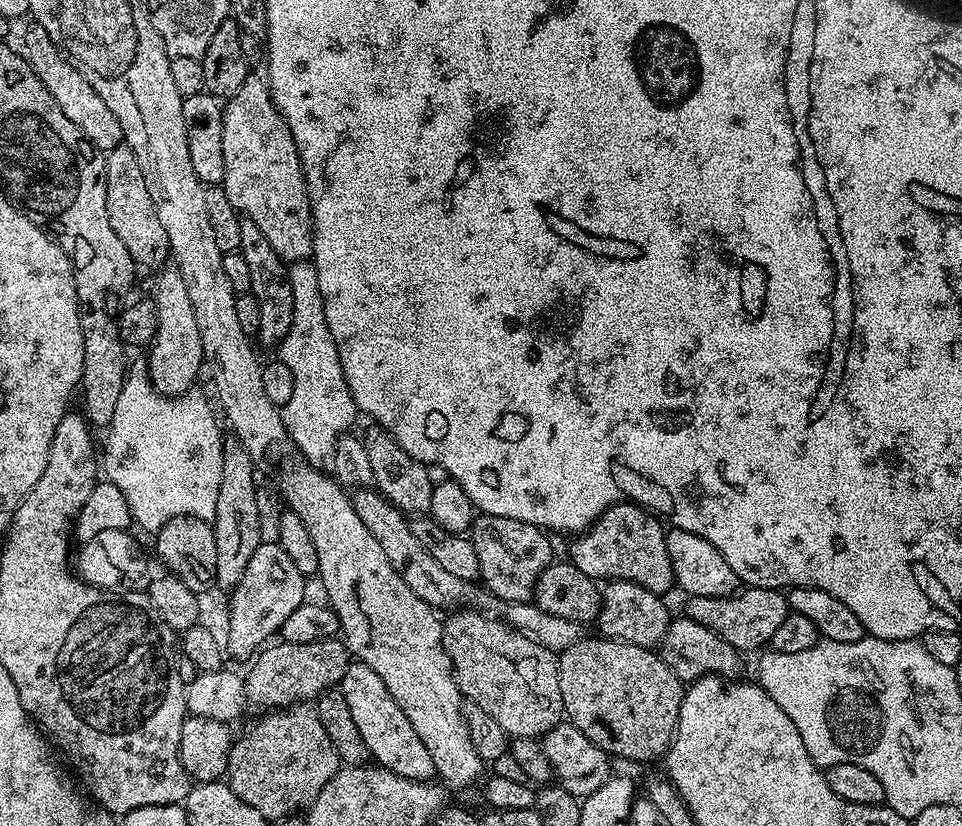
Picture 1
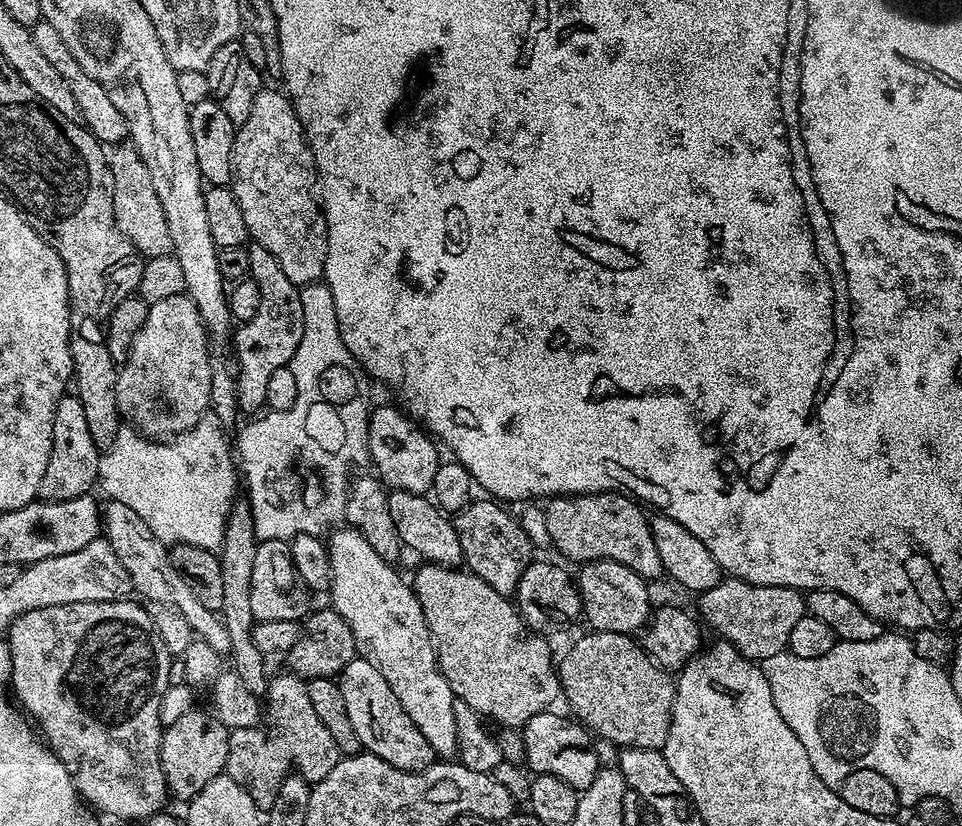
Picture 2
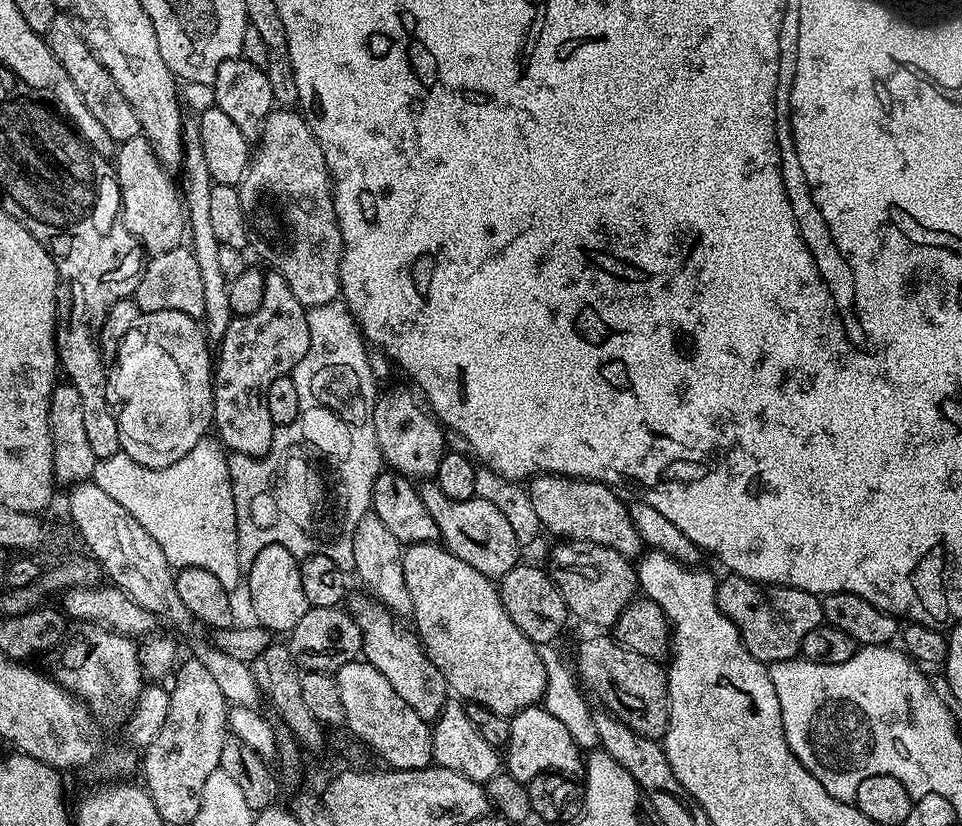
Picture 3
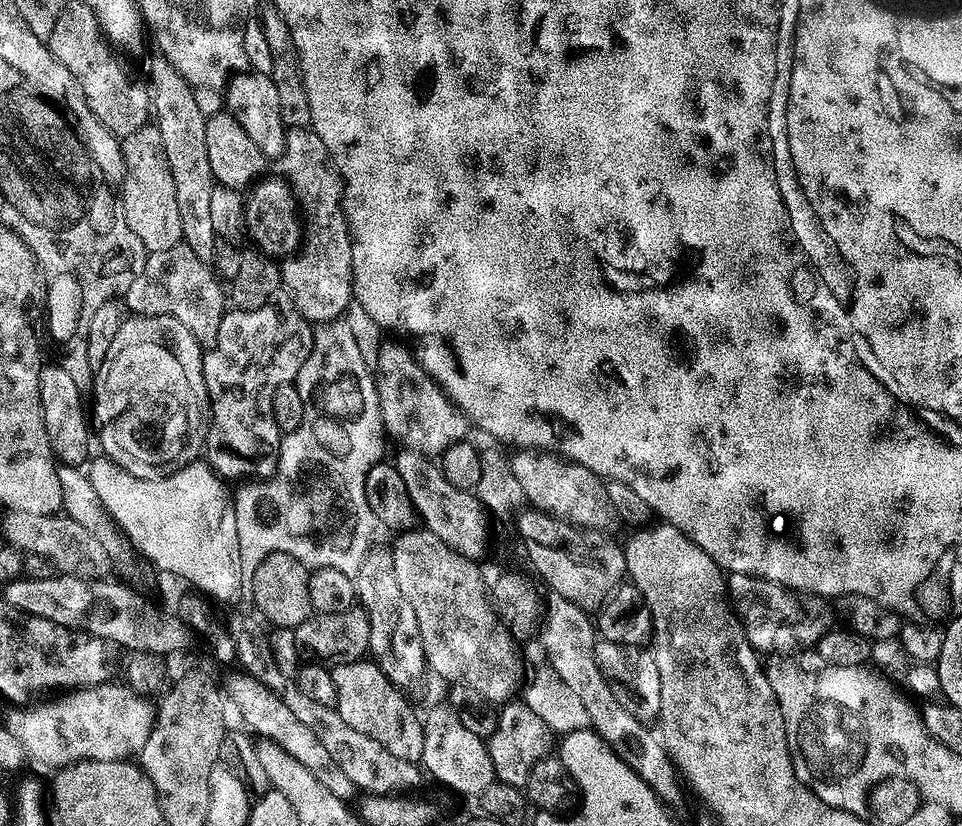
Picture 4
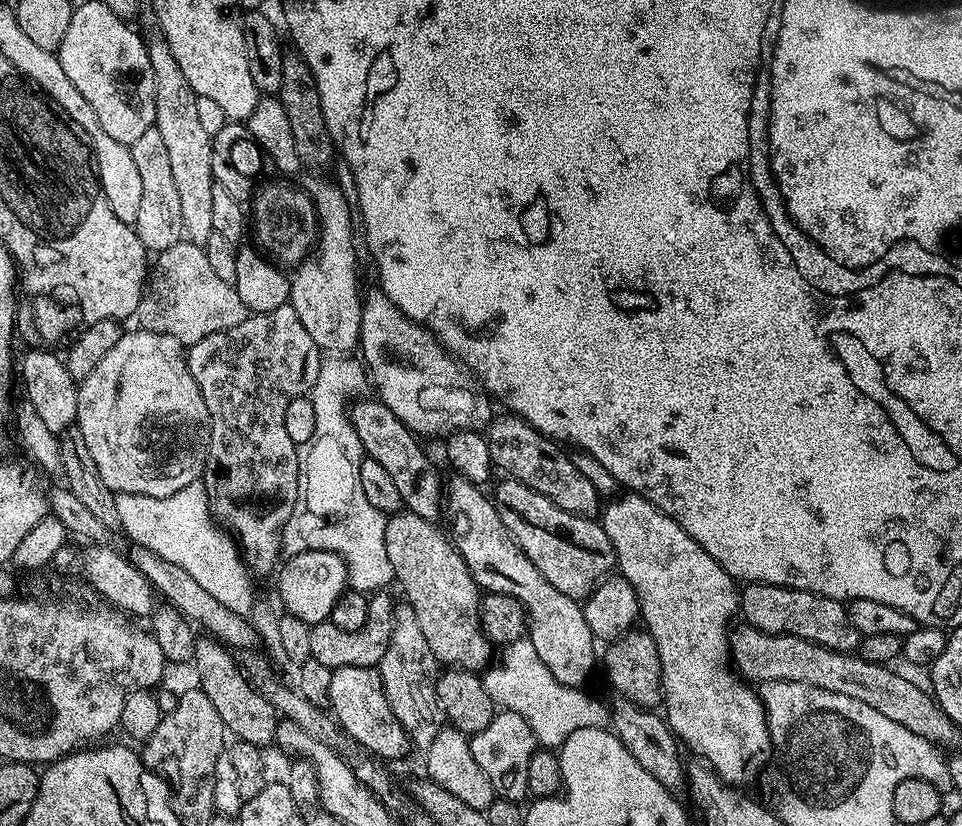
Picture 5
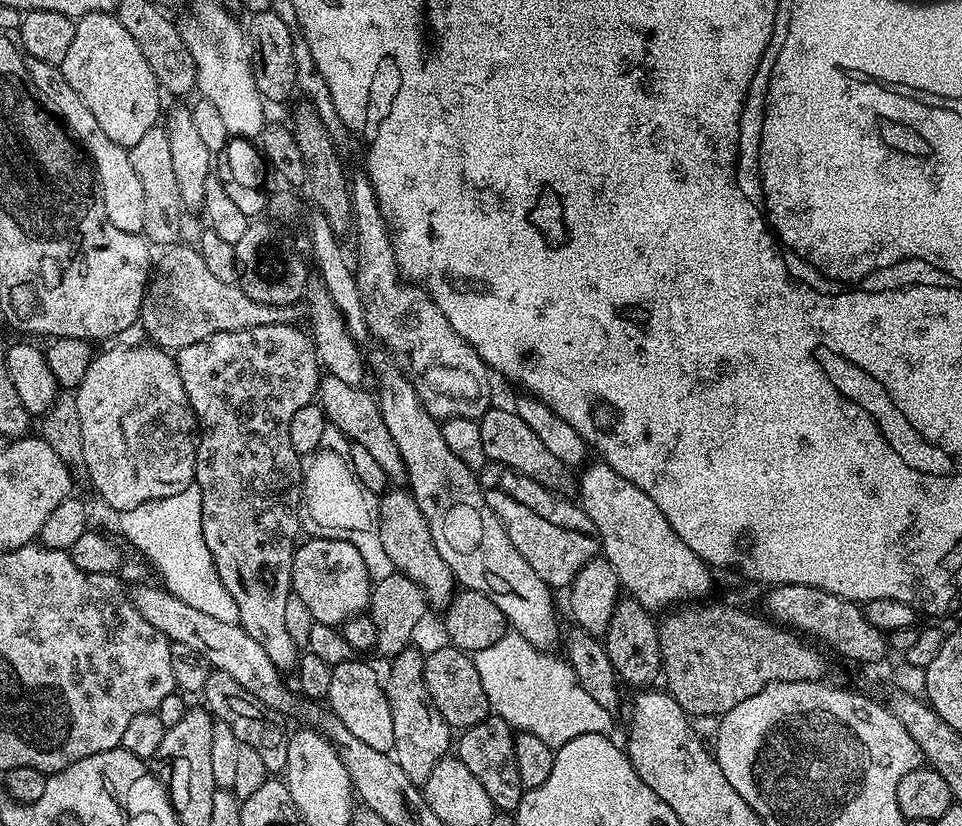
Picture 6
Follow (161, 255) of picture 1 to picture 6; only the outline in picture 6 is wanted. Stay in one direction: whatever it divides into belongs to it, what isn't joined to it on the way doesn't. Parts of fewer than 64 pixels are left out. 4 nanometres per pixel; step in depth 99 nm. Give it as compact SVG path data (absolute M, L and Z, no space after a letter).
M157 126L146 130L146 135L139 142L134 142L134 146L128 149L130 166L134 166L134 174L138 174L138 179L142 181L142 211L144 230L143 235L147 237L153 245L171 246L181 239L180 223L184 220L186 209L183 204L182 195L179 193L179 182L173 169L173 155L170 154L170 138L164 126Z

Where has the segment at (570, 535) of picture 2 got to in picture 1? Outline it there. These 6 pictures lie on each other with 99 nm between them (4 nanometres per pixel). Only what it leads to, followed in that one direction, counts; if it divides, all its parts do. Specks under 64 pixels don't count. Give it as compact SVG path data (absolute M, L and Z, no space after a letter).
M631 502L615 504L573 539L576 541L568 548L567 559L594 581L638 582L638 586L663 597L676 583L670 550L666 550L667 537L665 525L647 508Z

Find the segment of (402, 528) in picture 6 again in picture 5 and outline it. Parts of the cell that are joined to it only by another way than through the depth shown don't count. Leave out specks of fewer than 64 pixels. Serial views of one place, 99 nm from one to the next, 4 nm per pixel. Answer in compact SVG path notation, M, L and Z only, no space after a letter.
M407 510L389 515L384 525L386 558L392 567L395 583L397 585L400 583L400 588L404 591L403 599L414 610L414 618L418 618L418 626L422 626L422 634L426 634L426 642L430 642L430 650L436 661L448 668L464 668L474 673L487 668L493 659L494 645L480 628L482 592L476 580L468 573L468 567L460 557L460 551L456 549L455 543L447 535L444 537L436 529L437 525L433 521Z

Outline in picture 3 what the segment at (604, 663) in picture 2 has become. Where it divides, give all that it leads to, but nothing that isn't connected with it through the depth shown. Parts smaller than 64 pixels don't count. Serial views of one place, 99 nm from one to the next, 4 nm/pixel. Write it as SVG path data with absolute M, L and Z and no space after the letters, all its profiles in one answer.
M592 634L580 648L575 671L589 693L596 692L603 707L617 716L630 730L659 741L668 728L668 678L657 661L642 658L608 634Z

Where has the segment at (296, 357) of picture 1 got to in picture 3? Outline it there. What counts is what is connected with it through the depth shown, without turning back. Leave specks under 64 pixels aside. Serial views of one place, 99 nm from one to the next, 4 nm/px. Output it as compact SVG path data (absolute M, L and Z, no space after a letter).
M337 298L334 302L326 302L326 306L314 306L307 309L308 325L310 326L310 346L306 354L292 369L290 375L294 386L298 386L298 406L300 413L294 422L277 427L272 434L272 445L268 447L263 456L257 458L247 456L241 452L228 456L228 473L232 479L232 489L234 490L234 510L236 511L236 525L238 526L238 558L241 565L247 566L254 562L254 558L266 546L281 544L290 550L298 558L313 556L314 554L326 554L326 558L334 558L342 566L351 565L352 555L354 554L354 534L358 530L358 522L369 515L372 506L372 487L377 476L382 471L382 457L378 438L374 434L374 406L378 389L376 380L372 377L372 364L368 361L368 356L364 353L366 341L352 317L352 311L343 299Z

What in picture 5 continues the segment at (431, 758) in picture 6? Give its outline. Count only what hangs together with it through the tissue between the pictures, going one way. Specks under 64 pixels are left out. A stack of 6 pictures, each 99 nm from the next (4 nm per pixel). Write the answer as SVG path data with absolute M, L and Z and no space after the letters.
M406 602L396 604L390 646L386 646L386 654L382 654L378 671L390 710L394 710L394 716L402 722L402 730L406 730L409 741L415 747L417 744L420 750L427 750L442 727L434 679L438 662L430 650L430 642L426 642L426 634L422 634L422 626L418 626L418 618L414 618L414 610Z

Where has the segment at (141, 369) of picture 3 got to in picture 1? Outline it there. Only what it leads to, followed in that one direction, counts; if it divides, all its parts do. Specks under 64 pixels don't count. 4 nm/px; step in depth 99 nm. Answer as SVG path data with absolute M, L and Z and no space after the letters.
M165 266L155 273L154 299L158 310L158 330L147 349L148 377L157 389L168 394L183 394L193 387L200 367L205 367L202 350L202 334L198 334L198 318L194 318L194 305L190 302L190 290L186 290L186 278L179 268Z

